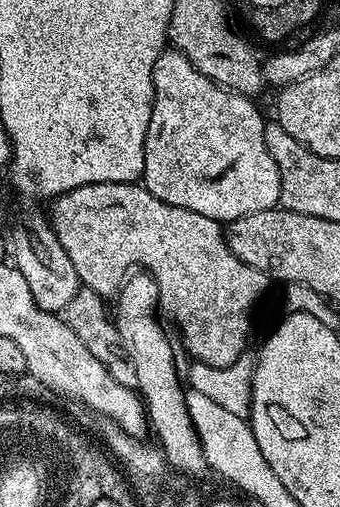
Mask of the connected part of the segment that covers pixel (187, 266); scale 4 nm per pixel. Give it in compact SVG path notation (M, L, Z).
M101 182L100 184L88 184L53 199L51 206L54 207L48 210L50 225L53 226L56 236L60 240L60 244L64 244L64 252L68 256L68 260L72 260L72 268L78 274L78 281L85 289L96 292L99 296L107 300L113 299L118 291L122 289L122 283L128 277L126 266L134 266L130 268L141 268L145 273L153 276L154 283L158 289L159 307L164 311L165 317L167 314L178 325L178 330L182 333L182 346L191 354L189 357L193 361L214 366L228 366L237 357L247 353L248 347L246 347L246 341L250 338L250 306L256 305L258 297L265 292L268 278L261 270L252 268L248 264L244 264L236 256L232 256L232 252L226 243L223 223L212 220L208 216L200 216L200 212L188 212L188 208L176 208L172 204L164 204L164 200L152 196L152 192L148 192L145 186L138 182Z

